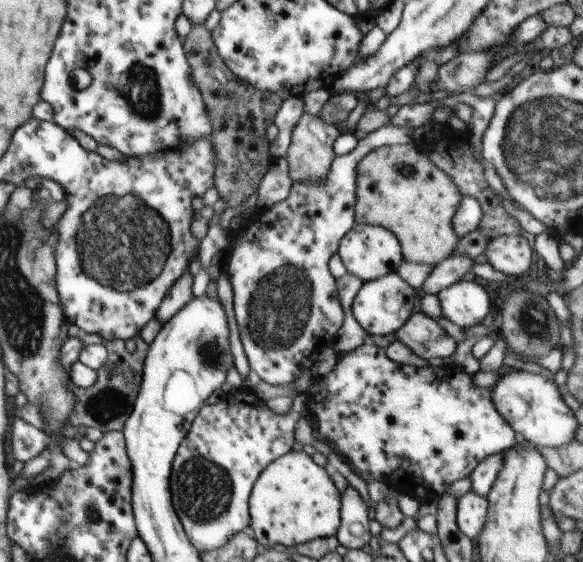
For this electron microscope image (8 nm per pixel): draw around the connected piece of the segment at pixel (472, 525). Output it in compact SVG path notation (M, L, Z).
M469 492L459 497L457 503L457 524L468 537L476 541L484 527L488 513L487 496Z

